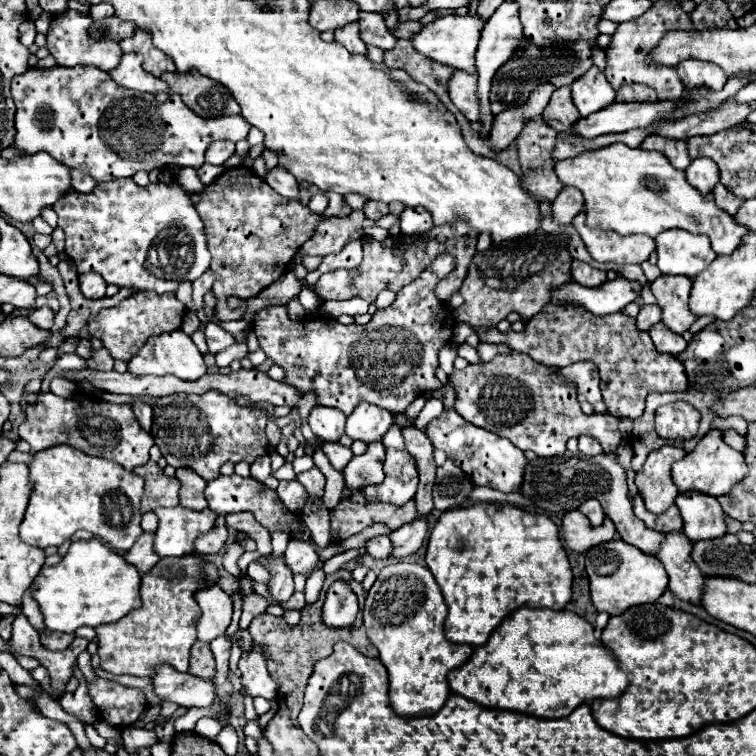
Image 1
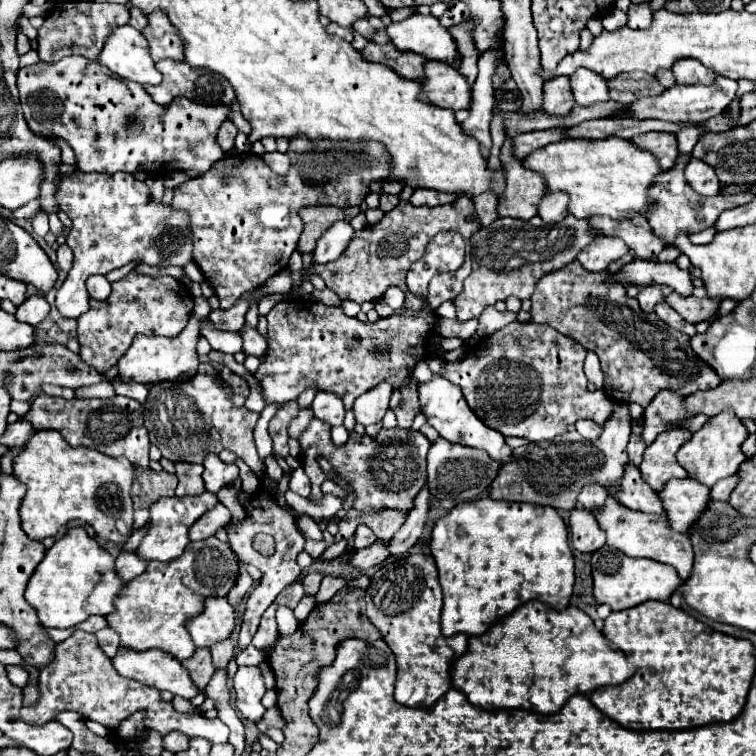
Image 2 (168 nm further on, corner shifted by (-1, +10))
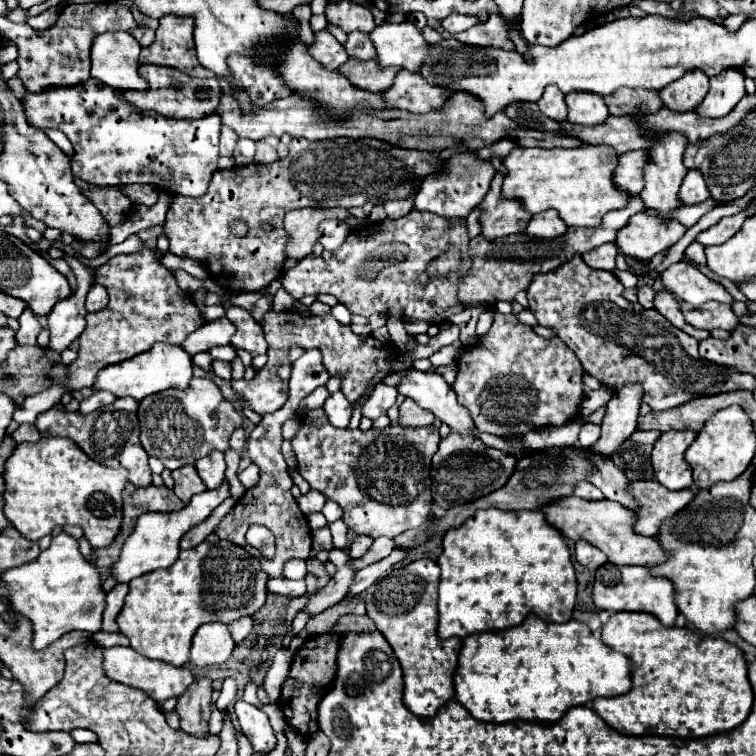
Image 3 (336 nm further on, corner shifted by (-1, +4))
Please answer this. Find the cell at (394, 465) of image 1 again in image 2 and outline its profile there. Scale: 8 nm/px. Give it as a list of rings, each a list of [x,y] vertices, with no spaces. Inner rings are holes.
[[[313,419],[311,421],[311,425],[301,433],[301,437],[299,437],[299,443],[301,443],[301,453],[303,453],[303,469],[305,469],[305,473],[307,473],[307,477],[311,479],[311,501],[313,503],[317,503],[317,501],[321,501],[323,499],[323,493],[321,493],[321,483],[325,481],[325,479],[329,479],[323,471],[321,471],[321,467],[317,465],[317,461],[315,461],[315,457],[317,455],[323,455],[331,465],[333,465],[333,469],[339,473],[339,477],[343,477],[353,489],[355,489],[355,495],[357,495],[357,499],[355,499],[355,509],[359,509],[359,511],[377,511],[377,509],[383,509],[383,507],[387,507],[387,509],[399,509],[399,511],[403,511],[403,513],[407,513],[411,507],[413,507],[413,497],[415,497],[415,493],[425,485],[425,481],[427,481],[427,469],[425,469],[425,465],[427,465],[427,461],[425,461],[425,457],[427,457],[427,451],[429,451],[429,447],[431,447],[431,443],[429,443],[429,439],[421,433],[421,431],[413,431],[413,429],[409,429],[409,431],[405,431],[405,429],[399,429],[399,427],[395,427],[395,429],[381,429],[381,435],[377,437],[377,439],[371,439],[371,437],[367,437],[367,435],[363,435],[363,437],[359,437],[357,433],[351,433],[349,435],[349,441],[345,443],[345,447],[343,449],[335,449],[333,447],[333,443],[331,443],[331,427],[329,425],[325,425],[323,421],[319,421],[319,419]],[[381,493],[383,493],[383,507],[375,507],[377,503],[375,501],[381,501]],[[369,499],[369,501],[367,501]]]

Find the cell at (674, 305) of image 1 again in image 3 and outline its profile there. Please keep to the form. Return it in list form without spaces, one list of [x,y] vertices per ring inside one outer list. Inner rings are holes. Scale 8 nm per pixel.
[[[707,301],[707,311],[689,311],[683,309],[685,321],[697,329],[715,329],[721,327],[725,331],[737,329],[739,317],[731,311],[731,305],[717,303],[717,301]]]

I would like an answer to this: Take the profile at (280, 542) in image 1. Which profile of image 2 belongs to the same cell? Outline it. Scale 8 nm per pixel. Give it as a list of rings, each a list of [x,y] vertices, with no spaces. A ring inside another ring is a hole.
[[[201,363],[197,375],[189,383],[161,381],[151,385],[149,397],[143,405],[145,427],[151,443],[157,445],[163,457],[173,463],[203,463],[207,455],[219,455],[223,449],[227,449],[243,459],[255,475],[261,475],[265,467],[253,441],[253,429],[259,413],[253,413],[247,407],[235,407],[231,397],[233,387],[221,379],[211,363]]]

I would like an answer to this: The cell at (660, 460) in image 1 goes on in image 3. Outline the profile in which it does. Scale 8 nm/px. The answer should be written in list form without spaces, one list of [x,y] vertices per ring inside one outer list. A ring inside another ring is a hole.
[[[691,429],[685,431],[665,431],[655,441],[651,463],[655,469],[655,479],[667,489],[689,489],[693,485],[691,467],[685,461],[687,447],[695,441],[697,433]]]

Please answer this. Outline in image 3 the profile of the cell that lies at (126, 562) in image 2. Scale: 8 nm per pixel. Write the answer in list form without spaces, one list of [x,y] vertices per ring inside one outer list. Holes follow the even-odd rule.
[[[123,583],[115,585],[115,589],[111,593],[107,593],[107,607],[103,613],[103,627],[101,627],[103,631],[111,631],[111,633],[119,631],[115,619],[117,619],[119,611],[123,609],[125,595],[127,595],[127,585],[123,585]]]

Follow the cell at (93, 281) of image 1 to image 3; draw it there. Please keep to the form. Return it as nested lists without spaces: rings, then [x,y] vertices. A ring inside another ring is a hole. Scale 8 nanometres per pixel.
[[[93,283],[91,289],[89,289],[89,295],[87,295],[87,303],[85,303],[87,311],[89,313],[101,311],[101,309],[107,307],[107,303],[109,303],[109,295],[107,295],[105,287],[101,287],[99,283]]]

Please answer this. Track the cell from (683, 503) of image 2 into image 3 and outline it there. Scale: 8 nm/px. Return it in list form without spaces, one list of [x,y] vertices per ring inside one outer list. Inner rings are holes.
[[[633,481],[629,483],[629,491],[639,505],[635,511],[637,519],[633,523],[633,531],[645,537],[657,535],[661,519],[681,511],[681,507],[685,507],[685,503],[695,495],[691,489],[671,491],[657,481]]]

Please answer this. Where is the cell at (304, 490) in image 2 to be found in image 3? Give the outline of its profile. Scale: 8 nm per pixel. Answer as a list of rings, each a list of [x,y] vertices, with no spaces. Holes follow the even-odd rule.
[[[311,489],[307,495],[301,495],[297,499],[297,503],[299,503],[299,509],[303,511],[303,515],[311,515],[311,513],[317,513],[317,511],[323,509],[325,497],[319,491],[313,491]]]

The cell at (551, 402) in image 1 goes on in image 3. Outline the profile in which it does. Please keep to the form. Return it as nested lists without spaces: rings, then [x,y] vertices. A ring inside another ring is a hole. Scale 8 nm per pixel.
[[[493,315],[491,329],[477,339],[477,343],[463,349],[461,357],[457,359],[457,379],[453,383],[453,391],[457,393],[459,403],[469,411],[475,427],[479,431],[505,437],[505,435],[525,435],[531,429],[539,427],[559,427],[571,421],[575,415],[579,415],[579,403],[583,401],[583,367],[569,351],[569,347],[559,341],[557,337],[545,339],[539,337],[529,325],[523,325],[517,321],[517,317],[511,315]]]

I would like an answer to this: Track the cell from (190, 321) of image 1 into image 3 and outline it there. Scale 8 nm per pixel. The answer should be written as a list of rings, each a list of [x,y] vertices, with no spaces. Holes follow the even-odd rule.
[[[221,345],[221,347],[213,347],[209,349],[209,353],[215,357],[215,359],[221,359],[221,361],[233,361],[237,357],[233,345]]]

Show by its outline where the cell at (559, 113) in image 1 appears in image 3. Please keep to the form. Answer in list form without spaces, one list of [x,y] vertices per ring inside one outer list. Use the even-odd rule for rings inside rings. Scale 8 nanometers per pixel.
[[[549,85],[543,93],[543,97],[537,101],[537,105],[547,117],[551,117],[555,121],[565,121],[565,95],[561,91],[557,91],[557,87]]]

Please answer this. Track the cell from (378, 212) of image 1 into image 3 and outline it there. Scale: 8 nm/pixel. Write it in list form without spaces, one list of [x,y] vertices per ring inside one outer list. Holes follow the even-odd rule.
[[[413,199],[389,201],[389,203],[385,203],[383,207],[385,207],[389,219],[401,219],[401,217],[405,217],[407,213],[411,213],[411,209],[413,209]]]

